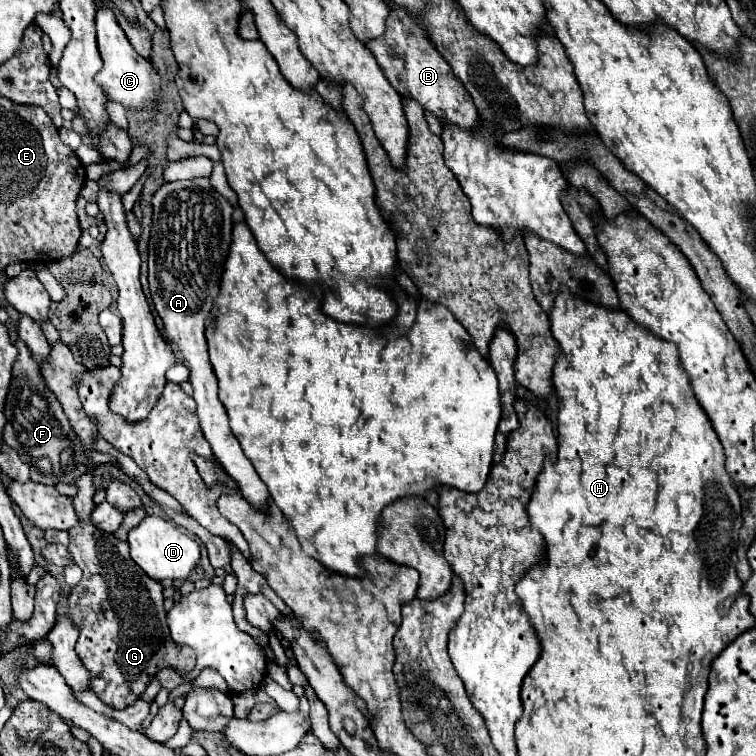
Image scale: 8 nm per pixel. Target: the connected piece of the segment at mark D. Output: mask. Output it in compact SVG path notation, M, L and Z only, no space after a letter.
M146 516L136 528L132 528L128 532L128 544L132 560L154 580L186 580L200 564L198 542L160 516Z

